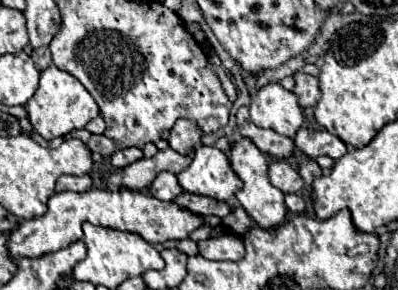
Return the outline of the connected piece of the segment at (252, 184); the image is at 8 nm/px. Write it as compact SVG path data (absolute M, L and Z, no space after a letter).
M248 138L232 142L228 158L230 158L232 170L236 172L236 176L244 184L242 192L238 192L236 198L244 206L244 210L248 212L248 216L260 228L266 228L266 230L278 226L284 220L284 216L286 216L286 204L284 204L284 194L278 188L274 188L270 184L270 180L268 180L268 158L260 150L256 150L256 146L252 146L252 142L248 142Z

